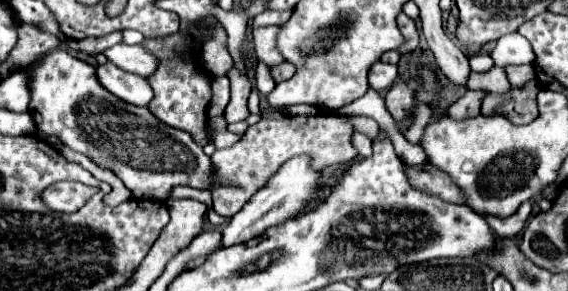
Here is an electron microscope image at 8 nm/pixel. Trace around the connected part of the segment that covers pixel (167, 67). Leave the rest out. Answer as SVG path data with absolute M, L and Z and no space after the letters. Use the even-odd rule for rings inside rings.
M199 25L197 27L197 35L195 35L195 31L191 31L187 35L173 33L173 35L165 35L165 37L147 37L143 41L143 47L159 59L159 67L149 77L149 85L155 91L151 103L147 105L149 111L159 121L163 121L165 125L171 125L175 129L183 129L183 131L191 133L193 141L197 145L201 145L201 147L209 143L209 133L207 133L207 105L209 105L209 101L213 97L211 75L207 75L207 71L201 71L197 61L187 61L187 59L179 57L177 47L181 45L187 53L195 55L195 43L197 41L203 43L209 37L211 37L211 27L209 25Z

